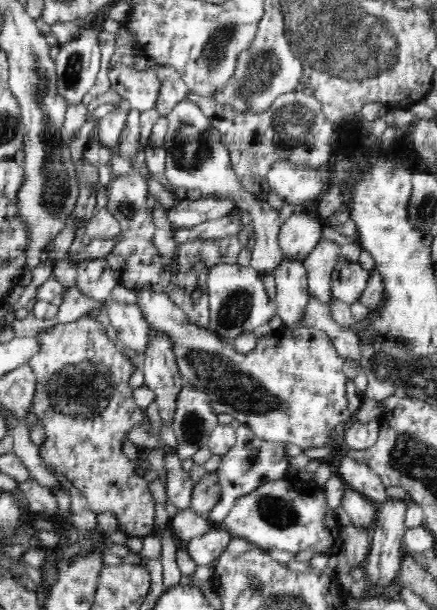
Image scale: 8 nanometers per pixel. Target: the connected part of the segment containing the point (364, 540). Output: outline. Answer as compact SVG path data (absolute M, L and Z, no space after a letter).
M353 524L340 529L341 545L345 551L345 558L350 568L358 568L366 562L370 552L371 531L367 528L358 528Z

